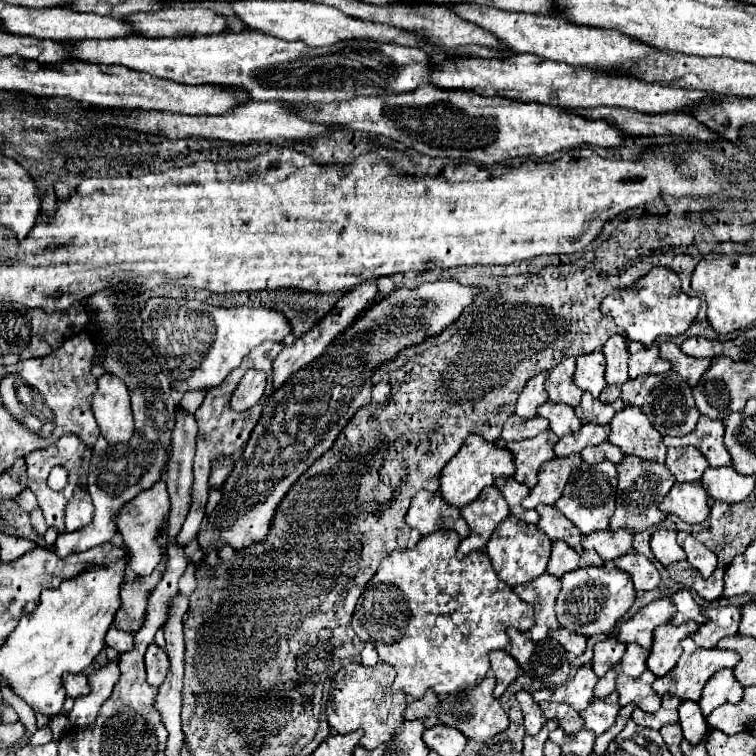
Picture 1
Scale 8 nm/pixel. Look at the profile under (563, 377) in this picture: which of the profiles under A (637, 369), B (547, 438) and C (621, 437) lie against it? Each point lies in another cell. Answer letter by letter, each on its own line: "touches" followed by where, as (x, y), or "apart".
A: apart
B: apart
C: apart

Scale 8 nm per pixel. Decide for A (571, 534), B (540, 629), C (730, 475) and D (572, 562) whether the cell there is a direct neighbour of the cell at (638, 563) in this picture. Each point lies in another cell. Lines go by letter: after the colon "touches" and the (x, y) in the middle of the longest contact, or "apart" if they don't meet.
A: apart
B: apart
C: apart
D: apart

